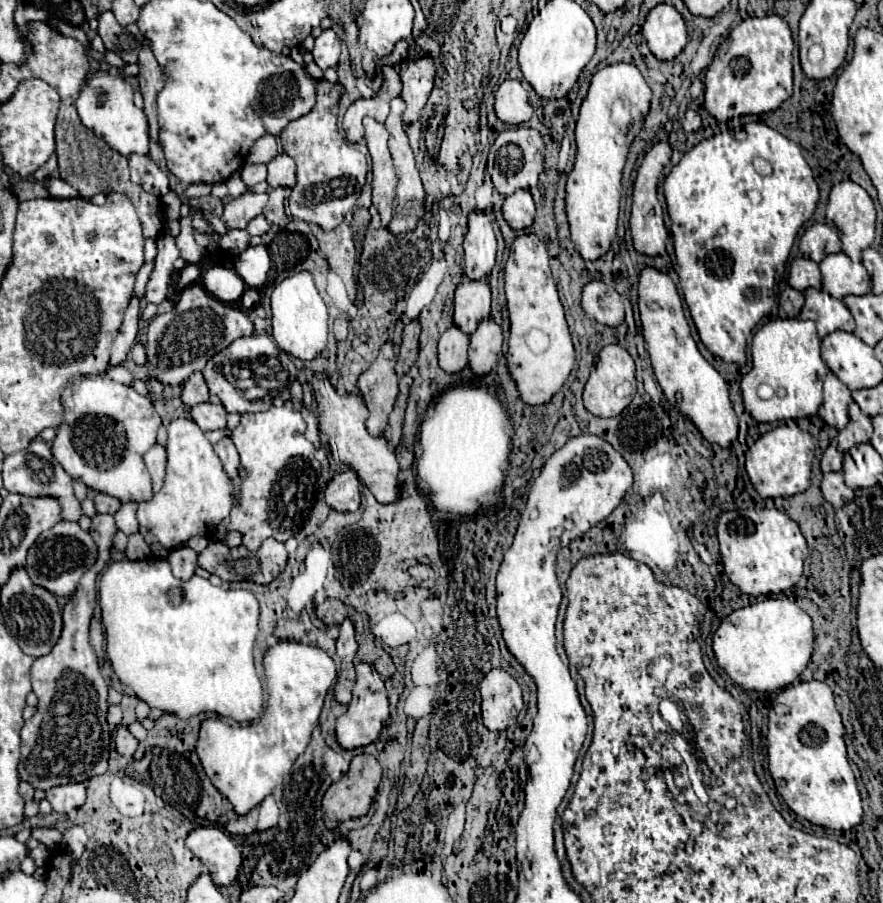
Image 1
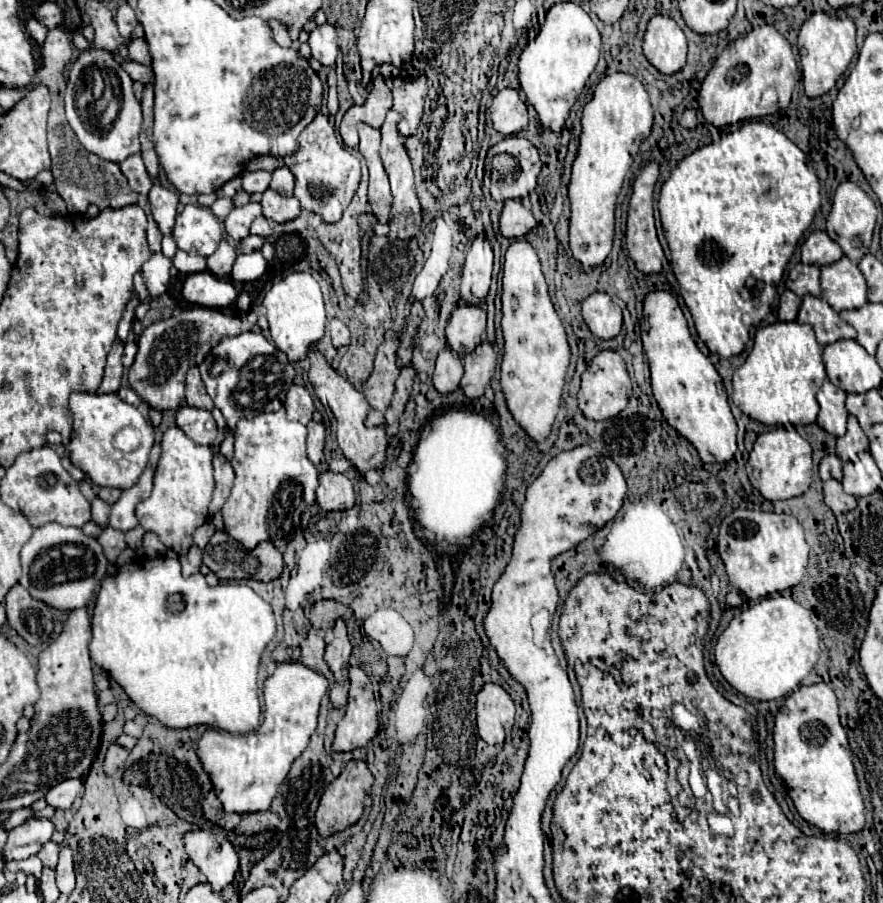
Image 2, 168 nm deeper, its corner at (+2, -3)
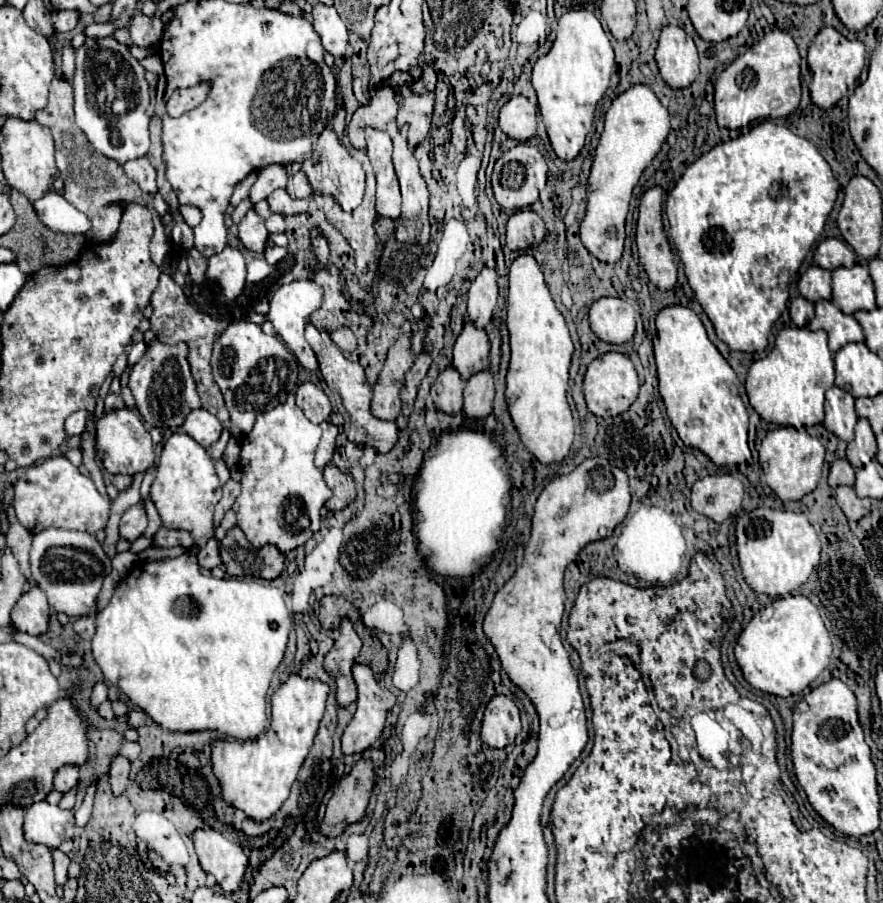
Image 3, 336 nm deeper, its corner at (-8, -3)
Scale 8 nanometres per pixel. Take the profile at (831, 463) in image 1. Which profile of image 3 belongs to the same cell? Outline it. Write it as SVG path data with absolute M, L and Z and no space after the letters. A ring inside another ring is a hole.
M836 460L836 462L830 466L828 484L830 484L832 488L834 488L834 486L840 486L840 484L854 486L854 468L850 466L848 460Z

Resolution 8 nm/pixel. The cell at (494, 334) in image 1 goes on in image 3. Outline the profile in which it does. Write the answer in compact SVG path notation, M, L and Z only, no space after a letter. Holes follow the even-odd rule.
M490 370L476 372L468 378L464 388L464 414L472 418L484 418L492 412L496 380Z

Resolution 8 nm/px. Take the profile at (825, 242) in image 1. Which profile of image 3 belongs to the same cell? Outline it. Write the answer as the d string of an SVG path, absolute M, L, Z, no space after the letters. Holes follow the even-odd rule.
M824 238L816 252L814 252L814 262L826 270L834 270L838 266L852 266L856 262L854 250L844 244L838 238Z

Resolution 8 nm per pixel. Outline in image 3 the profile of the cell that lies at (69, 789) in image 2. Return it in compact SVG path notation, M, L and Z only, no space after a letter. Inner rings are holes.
M68 766L68 770L60 770L60 774L56 774L56 782L54 782L54 788L62 794L70 792L72 788L76 788L80 782L80 772L78 768L74 766Z

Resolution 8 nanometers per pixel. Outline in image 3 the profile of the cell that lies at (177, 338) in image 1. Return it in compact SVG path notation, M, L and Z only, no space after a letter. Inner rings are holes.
M158 338L148 344L146 354L132 366L128 386L136 398L136 408L144 422L164 430L182 426L190 410L200 408L200 398L196 392L196 382L190 374L188 364L188 344L164 344Z

